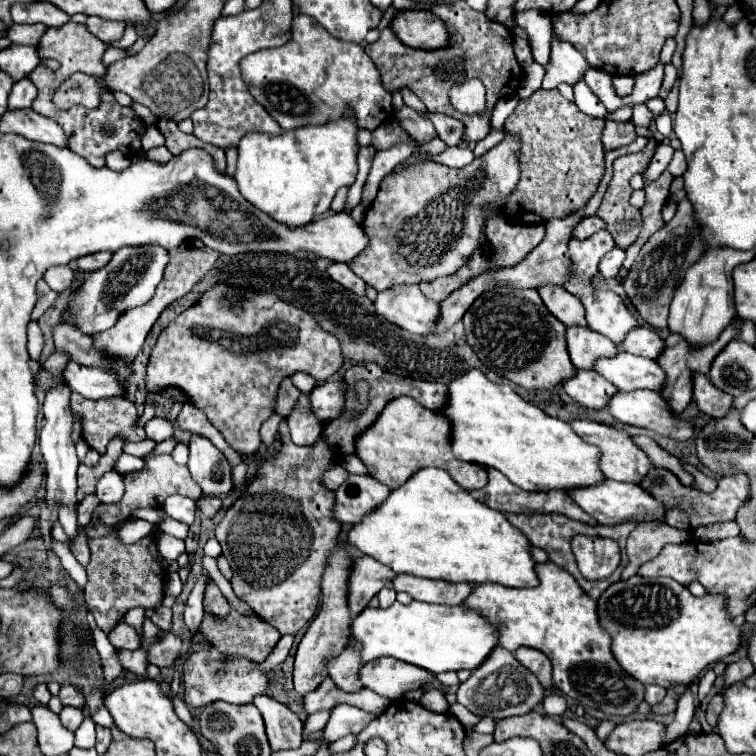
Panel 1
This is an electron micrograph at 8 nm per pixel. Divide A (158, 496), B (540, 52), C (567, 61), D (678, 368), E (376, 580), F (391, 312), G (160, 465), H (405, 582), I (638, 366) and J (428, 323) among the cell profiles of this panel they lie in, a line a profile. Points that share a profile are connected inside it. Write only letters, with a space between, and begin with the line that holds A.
A G
B
C
D
E
F J
H
I

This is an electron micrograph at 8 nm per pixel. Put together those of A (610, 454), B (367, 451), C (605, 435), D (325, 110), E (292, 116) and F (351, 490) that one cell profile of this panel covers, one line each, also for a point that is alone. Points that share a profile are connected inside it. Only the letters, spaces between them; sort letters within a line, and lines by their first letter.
A C
B
D E
F

